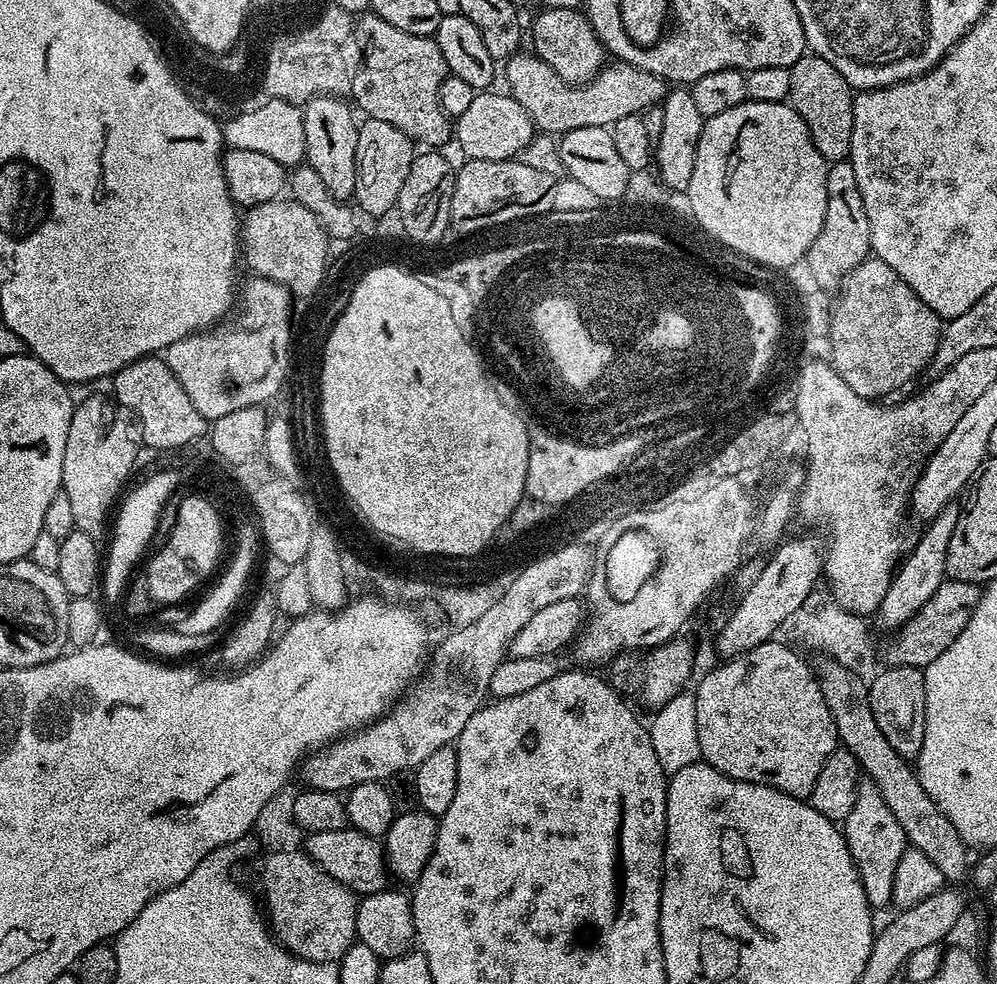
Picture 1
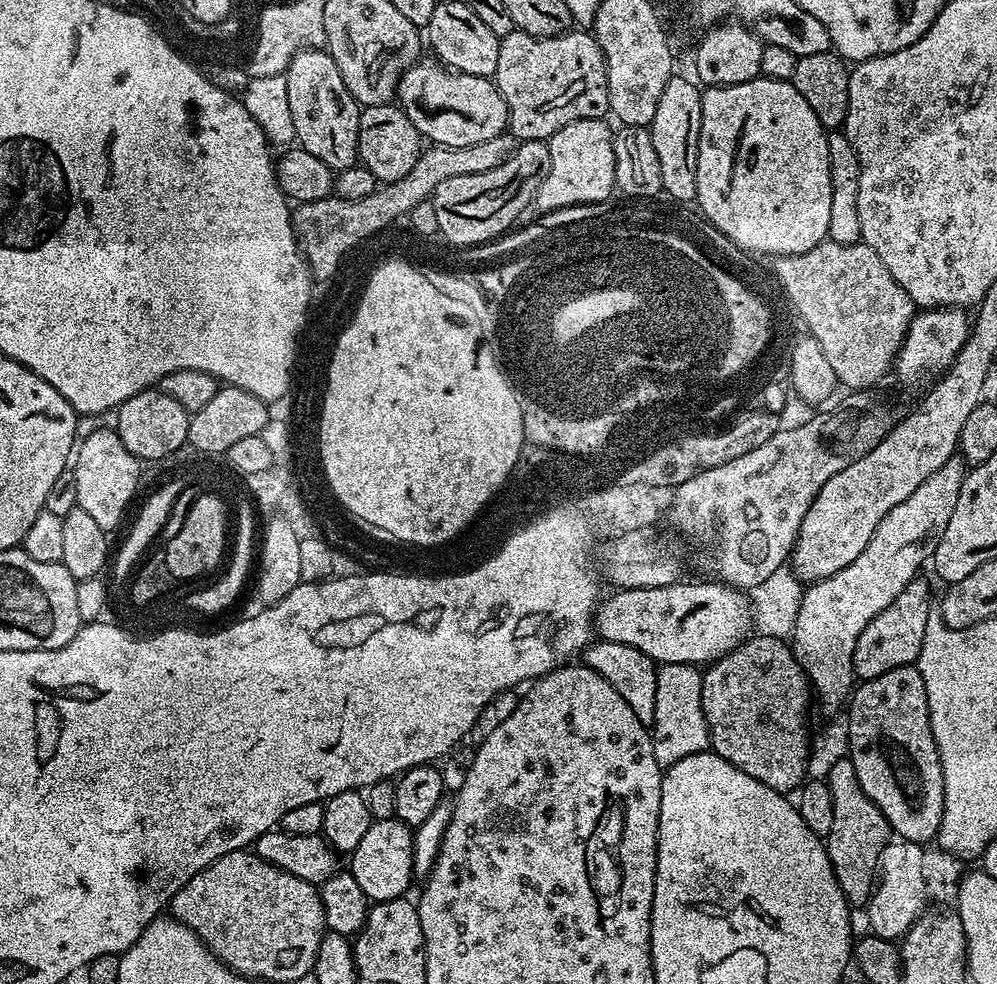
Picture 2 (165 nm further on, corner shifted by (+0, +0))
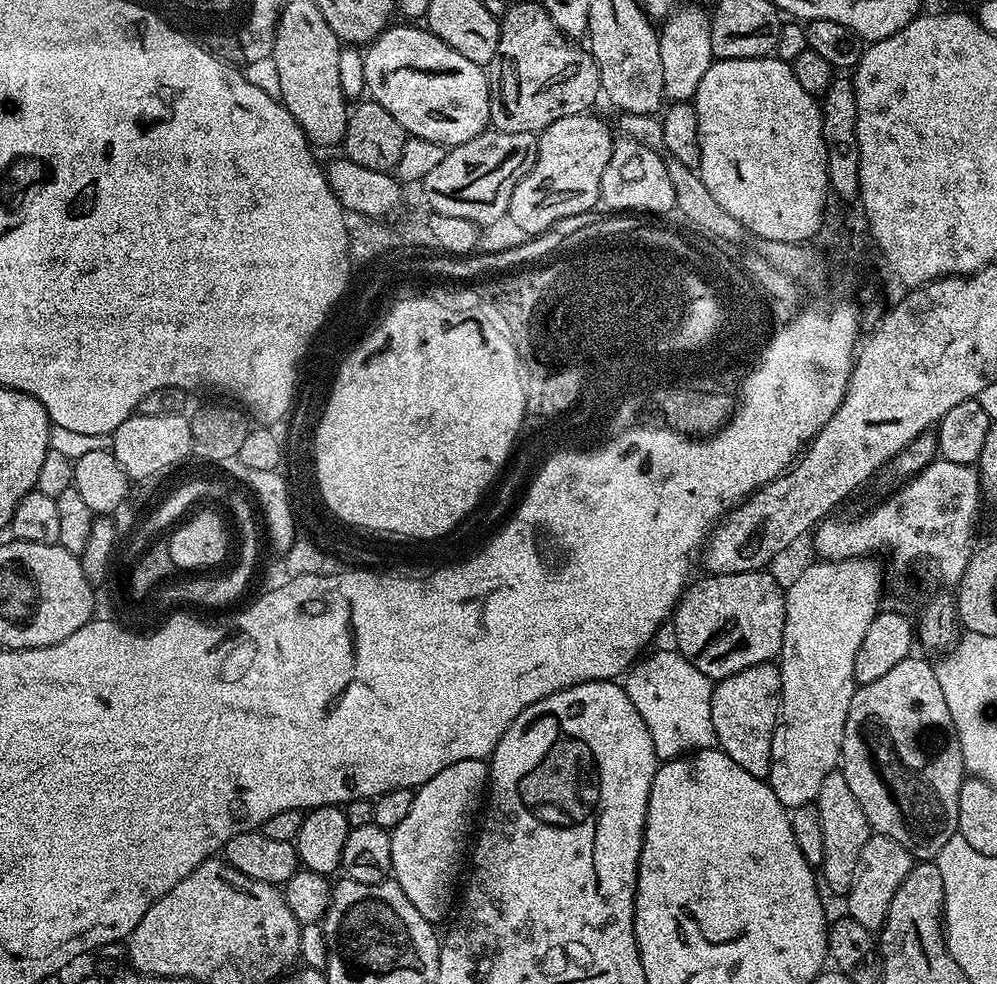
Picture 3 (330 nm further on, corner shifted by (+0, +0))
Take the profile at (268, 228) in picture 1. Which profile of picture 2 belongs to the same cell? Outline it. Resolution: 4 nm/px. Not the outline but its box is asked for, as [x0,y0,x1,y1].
[298,132,517,276]

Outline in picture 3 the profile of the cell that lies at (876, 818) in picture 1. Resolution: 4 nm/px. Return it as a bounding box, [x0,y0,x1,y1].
[814,770,874,894]

